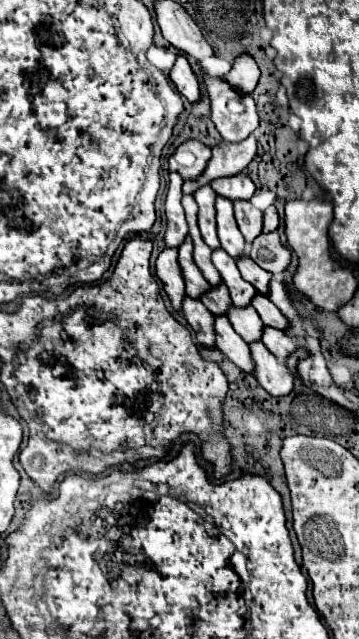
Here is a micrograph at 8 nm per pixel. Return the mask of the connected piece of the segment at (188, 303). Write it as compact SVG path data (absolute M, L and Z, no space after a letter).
M184 296L182 312L184 312L188 324L196 330L198 342L204 346L214 346L214 316L212 316L212 312L208 312L200 300L194 300L190 296Z

